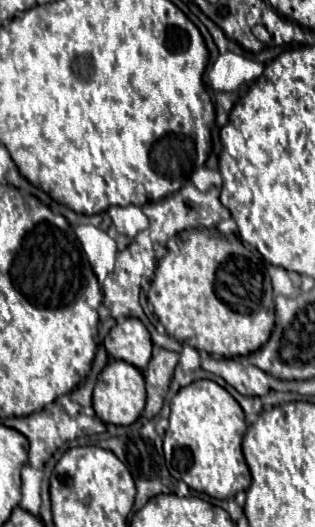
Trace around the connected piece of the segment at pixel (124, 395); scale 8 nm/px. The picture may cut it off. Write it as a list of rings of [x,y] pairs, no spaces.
[[[113,360],[111,364],[107,364],[99,376],[99,382],[93,390],[93,410],[95,414],[103,420],[103,422],[111,422],[111,424],[117,424],[117,426],[129,426],[133,424],[139,414],[143,412],[145,408],[145,380],[143,380],[143,374],[123,362],[123,360]]]

